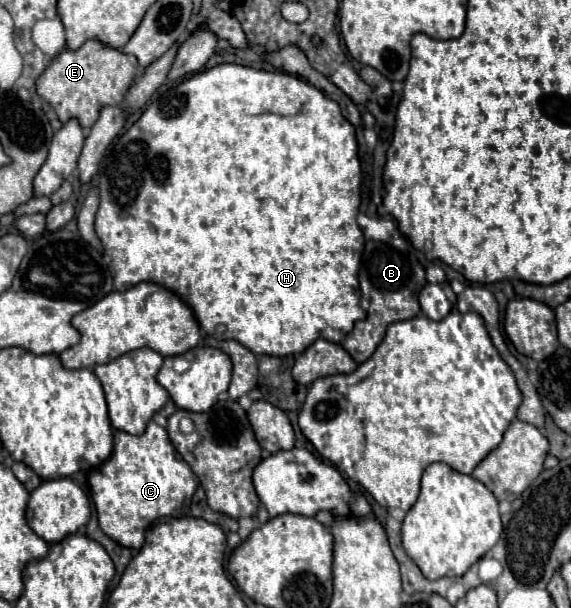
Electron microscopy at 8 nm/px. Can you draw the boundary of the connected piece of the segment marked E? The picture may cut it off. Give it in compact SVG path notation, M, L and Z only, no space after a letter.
M87 40L79 50L63 50L37 78L37 94L45 98L61 122L77 118L83 128L91 128L101 108L121 104L137 74L137 58L123 54L99 40Z

